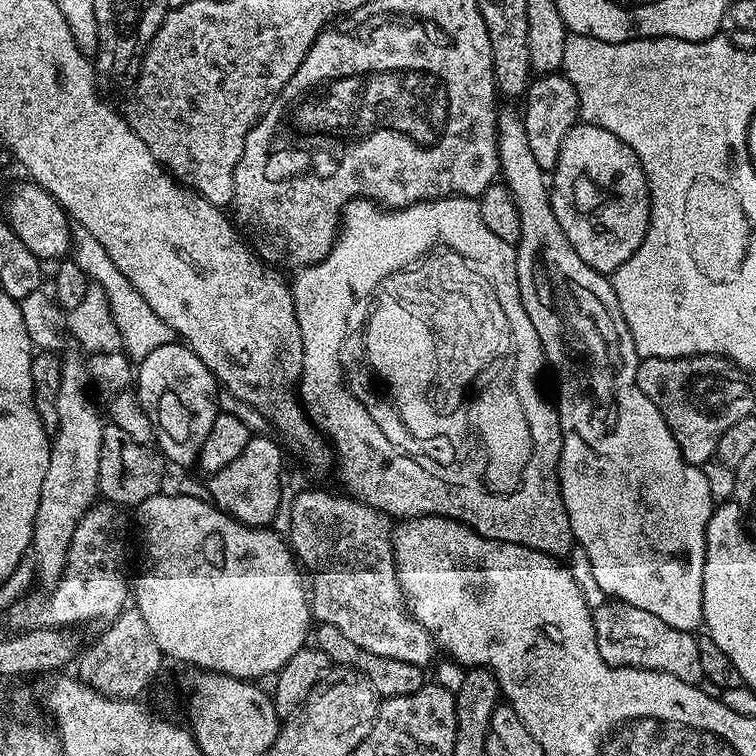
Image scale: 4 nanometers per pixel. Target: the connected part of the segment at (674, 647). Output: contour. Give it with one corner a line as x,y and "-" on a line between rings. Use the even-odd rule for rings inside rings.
609,599
604,603
608,604
595,605
592,621
598,654
602,654
611,668
645,668
665,672
694,685
704,680
702,661
698,658
698,639
693,633
674,630
674,626
666,626
662,618
621,600

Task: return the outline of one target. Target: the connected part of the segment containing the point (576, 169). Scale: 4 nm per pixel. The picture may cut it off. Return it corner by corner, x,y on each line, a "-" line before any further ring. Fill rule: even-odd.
577,122
568,131
556,168
550,173
550,195
562,234
566,234
578,258
595,272
616,272
635,254
648,232
652,203
644,171
634,150
610,130

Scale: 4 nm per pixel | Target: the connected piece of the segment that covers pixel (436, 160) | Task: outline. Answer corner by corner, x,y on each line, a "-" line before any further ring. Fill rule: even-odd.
485,25
476,28
476,32
472,32
472,40
460,40
456,48
368,48
364,56
372,60
364,76
352,76
352,80
344,80
344,84
336,84
336,88
332,88
332,92
328,92
324,100
312,100
312,104
304,104
300,112
269,112
264,109
255,126
246,134
242,158
234,170
234,195
232,195
231,207
236,208
235,227
242,233
243,239
247,241
252,251
269,266
275,266
280,270
285,270
284,268
299,270
325,260
336,244
344,207
351,200
367,198
391,210
405,208
423,200
440,200
443,196
478,198
490,185
497,183
500,176
500,159
496,141
498,89
496,80
492,76
490,38

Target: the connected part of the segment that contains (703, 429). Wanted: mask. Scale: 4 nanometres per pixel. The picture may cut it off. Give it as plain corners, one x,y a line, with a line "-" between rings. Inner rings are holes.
650,356
636,365
638,390
658,406
658,414
666,418
678,450
686,462
703,466
713,459
718,438
738,422
738,418
753,415
752,388
739,380
737,369
718,356
680,356
676,360

